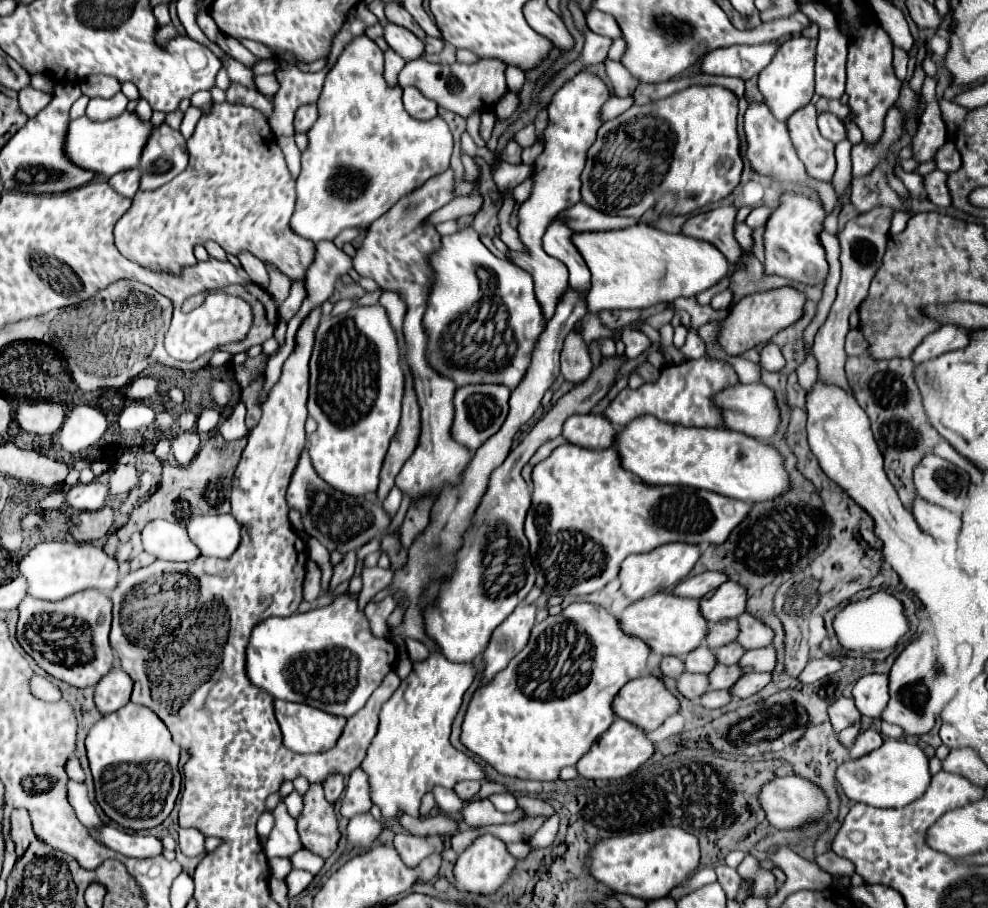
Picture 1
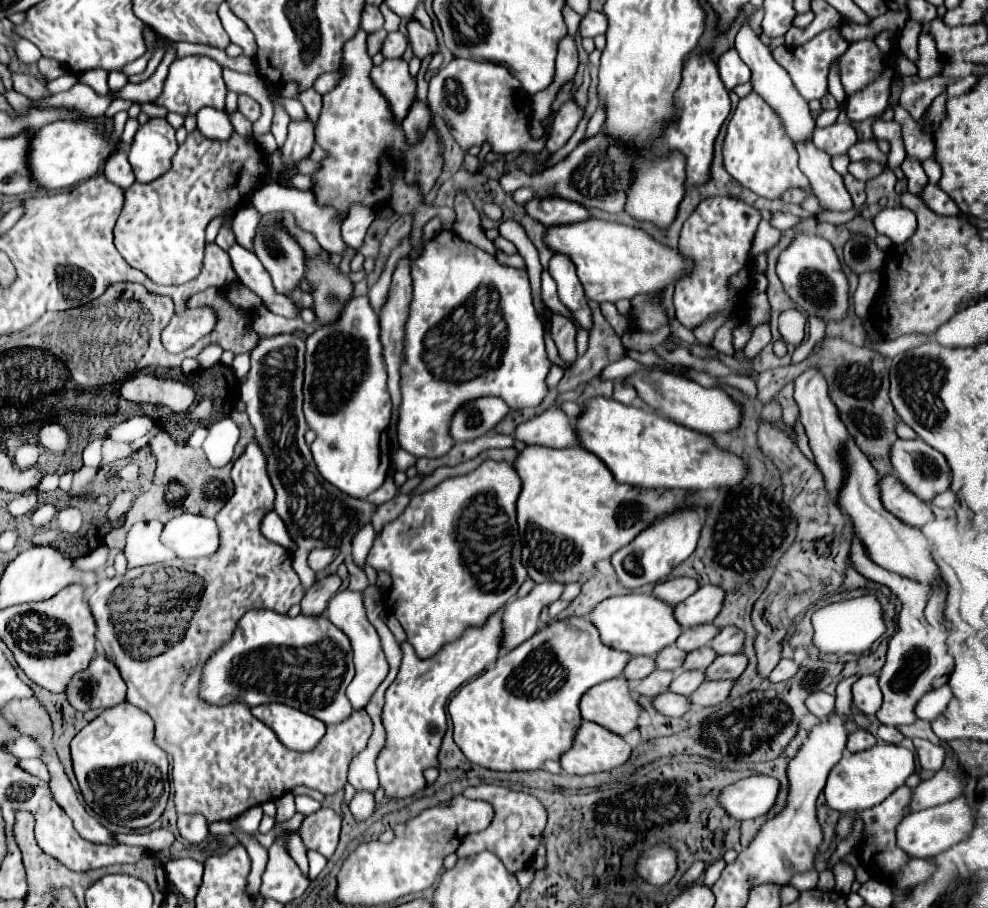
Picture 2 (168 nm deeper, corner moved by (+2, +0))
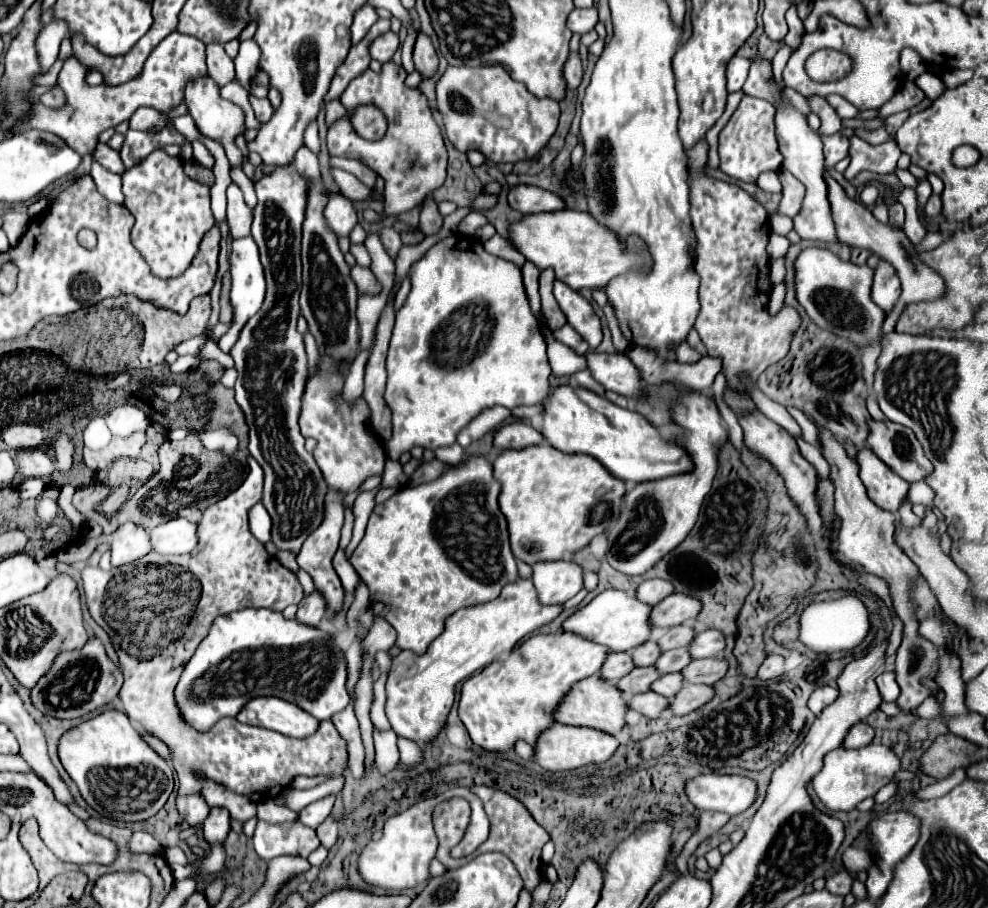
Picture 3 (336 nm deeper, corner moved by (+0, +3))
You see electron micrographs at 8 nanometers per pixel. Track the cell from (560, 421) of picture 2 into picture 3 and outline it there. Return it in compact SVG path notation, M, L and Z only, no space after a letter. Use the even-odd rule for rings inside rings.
M521 421L503 425L493 437L495 449L523 449L523 447L539 445L539 443L543 443L543 435L535 427Z

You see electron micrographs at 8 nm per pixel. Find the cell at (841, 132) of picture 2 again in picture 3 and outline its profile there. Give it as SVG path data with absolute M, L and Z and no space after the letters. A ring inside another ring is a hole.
M835 133L829 137L823 137L823 155L825 155L825 167L831 169L835 167L843 157L847 157L849 149L849 139Z

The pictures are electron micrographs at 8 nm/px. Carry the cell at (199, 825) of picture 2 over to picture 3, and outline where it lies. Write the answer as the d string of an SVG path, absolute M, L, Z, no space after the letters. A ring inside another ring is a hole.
M177 795L177 809L189 825L203 825L209 815L209 805L203 795Z

